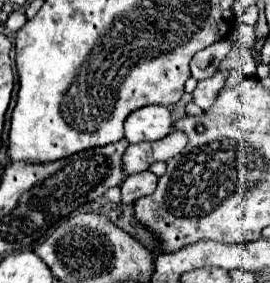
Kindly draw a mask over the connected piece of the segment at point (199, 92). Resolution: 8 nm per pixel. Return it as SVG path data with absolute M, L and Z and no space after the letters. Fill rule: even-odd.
M219 69L213 77L203 79L203 81L197 81L197 87L195 87L195 91L193 91L193 97L199 97L199 99L197 99L197 105L199 105L201 109L209 109L209 107L213 105L217 93L223 89L223 83L225 83L227 75L229 75L227 71L221 71L221 69Z

